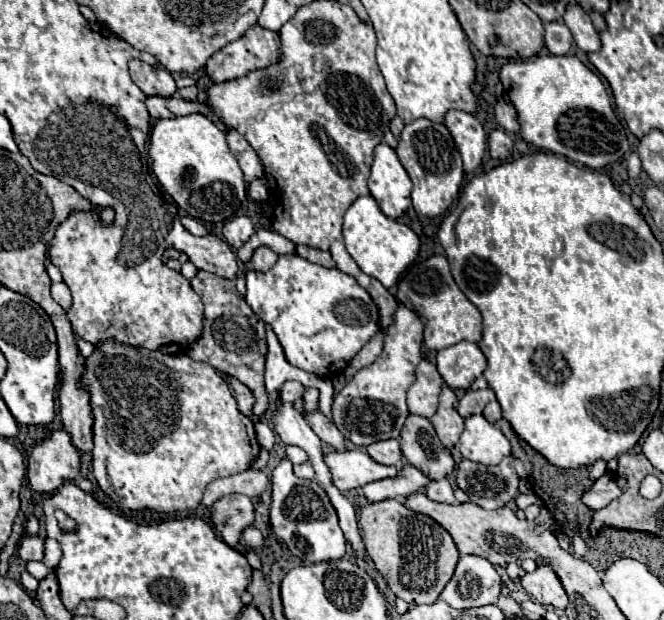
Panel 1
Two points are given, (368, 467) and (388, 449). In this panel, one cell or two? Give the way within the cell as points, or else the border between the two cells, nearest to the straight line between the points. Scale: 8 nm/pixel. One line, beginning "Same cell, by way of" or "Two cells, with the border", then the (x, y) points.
Two cells, with the border (365, 448), (367, 454), (375, 462), (399, 468)

